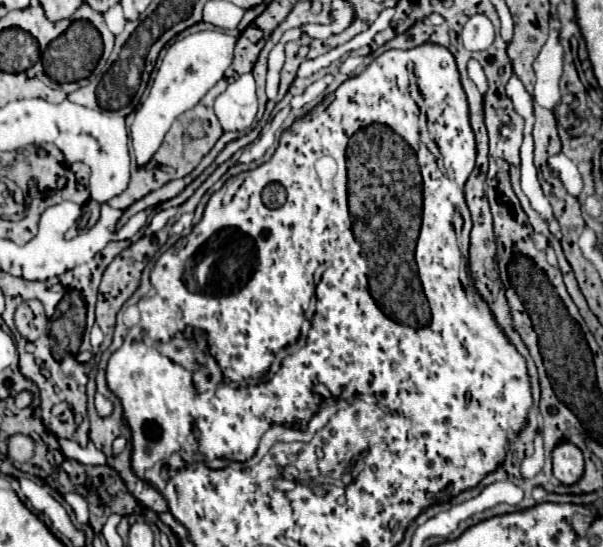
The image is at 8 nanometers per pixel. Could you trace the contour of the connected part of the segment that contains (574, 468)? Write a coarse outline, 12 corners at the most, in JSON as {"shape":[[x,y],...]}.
{"shape":[[571,442],[553,448],[553,476],[573,484],[583,474],[583,454]]}

